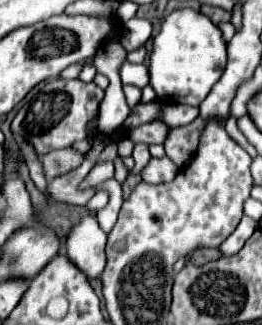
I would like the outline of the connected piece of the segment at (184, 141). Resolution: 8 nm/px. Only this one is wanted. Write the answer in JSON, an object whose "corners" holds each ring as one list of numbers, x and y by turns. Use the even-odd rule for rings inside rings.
{"corners":[[197,117,189,125,171,129,171,133,165,141,165,153,179,169,193,157,193,153,199,145,199,137,201,137,203,127,205,127,205,119]]}

